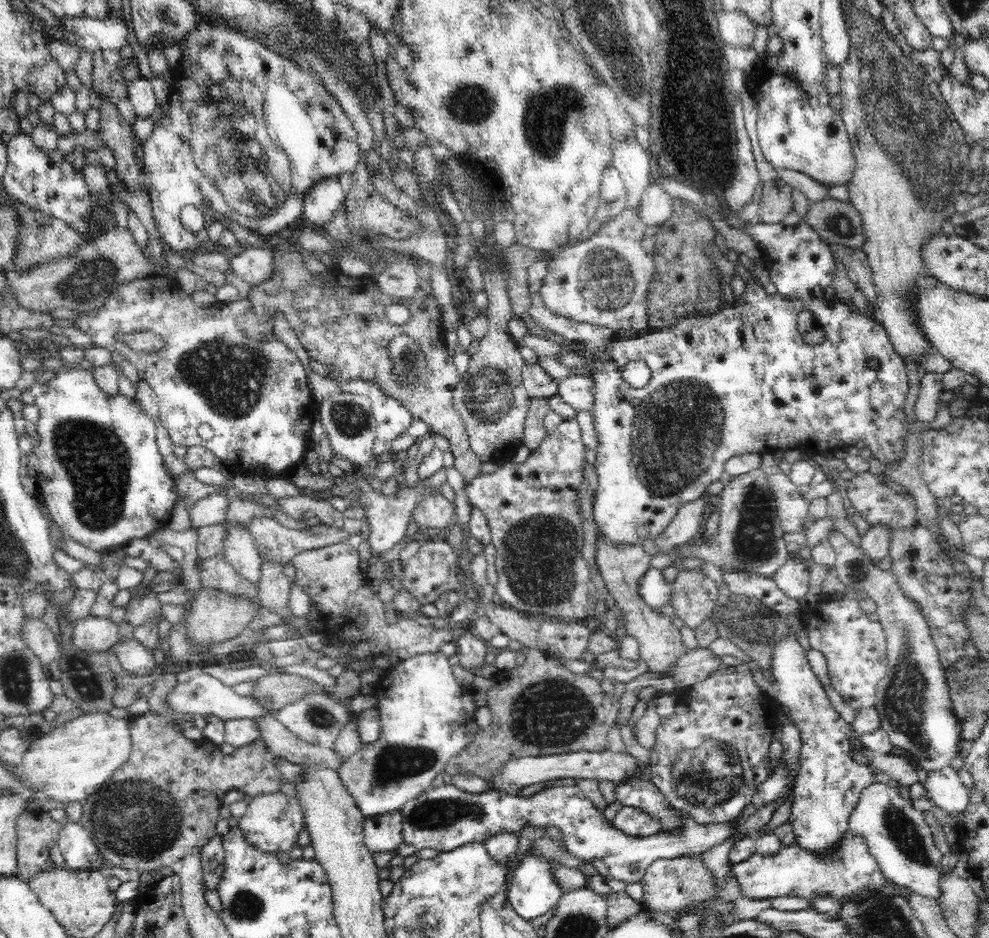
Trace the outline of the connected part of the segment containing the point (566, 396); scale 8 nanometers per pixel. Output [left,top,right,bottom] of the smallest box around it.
[558,374,593,411]

